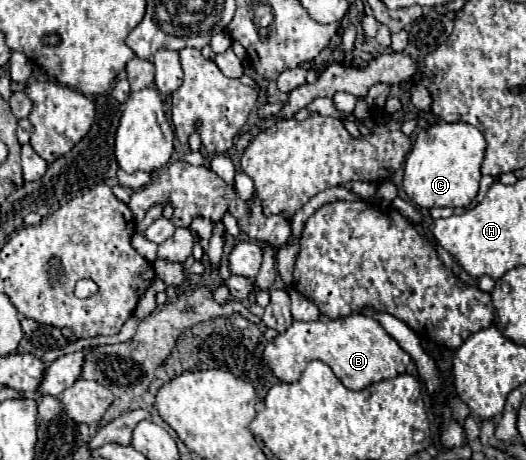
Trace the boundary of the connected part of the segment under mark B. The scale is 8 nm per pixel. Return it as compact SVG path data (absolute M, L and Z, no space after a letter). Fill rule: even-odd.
M349 314L341 320L315 320L293 324L265 346L265 362L281 382L297 382L311 360L325 362L349 390L363 390L373 382L403 374L411 356L393 340L373 316Z

